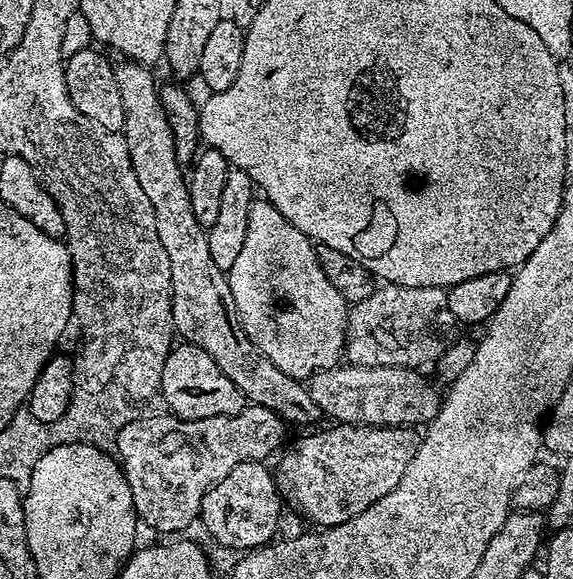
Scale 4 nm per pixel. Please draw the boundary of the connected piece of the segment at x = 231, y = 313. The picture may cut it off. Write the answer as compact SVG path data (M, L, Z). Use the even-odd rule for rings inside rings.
M123 58L118 62L120 64L114 65L117 90L121 90L121 106L125 106L125 122L121 131L129 146L129 158L133 162L137 182L141 182L141 190L145 190L153 206L153 214L157 218L157 238L161 246L165 246L165 254L169 254L171 313L176 333L183 336L186 343L194 344L213 358L244 401L273 410L273 414L291 426L313 423L315 419L320 419L321 413L306 387L289 374L277 370L269 358L259 353L239 321L227 273L213 266L207 229L193 218L185 168L175 155L175 139L159 101L160 85L155 84L155 76L151 73L154 71L135 60Z

